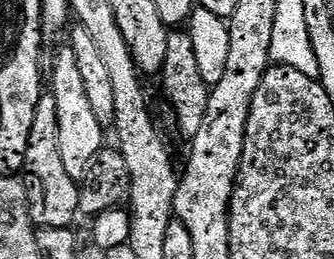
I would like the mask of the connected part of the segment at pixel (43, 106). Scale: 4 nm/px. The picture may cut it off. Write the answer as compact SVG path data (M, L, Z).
M50 94L40 95L37 102L37 110L33 114L33 130L29 130L29 150L25 154L25 162L23 163L25 169L25 183L27 185L27 205L29 206L29 214L31 215L32 224L39 228L70 228L76 222L75 219L80 219L81 213L79 211L79 190L80 185L73 179L69 178L69 174L65 170L65 162L61 162L61 134L59 133L59 123L57 122L57 102Z

